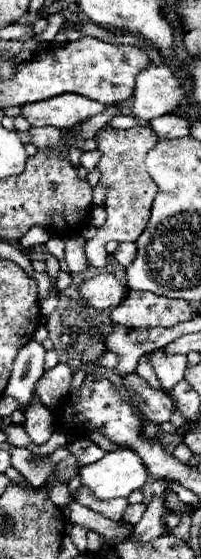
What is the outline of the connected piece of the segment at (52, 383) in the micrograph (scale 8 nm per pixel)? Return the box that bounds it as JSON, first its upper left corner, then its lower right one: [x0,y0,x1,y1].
[36,363,72,407]

